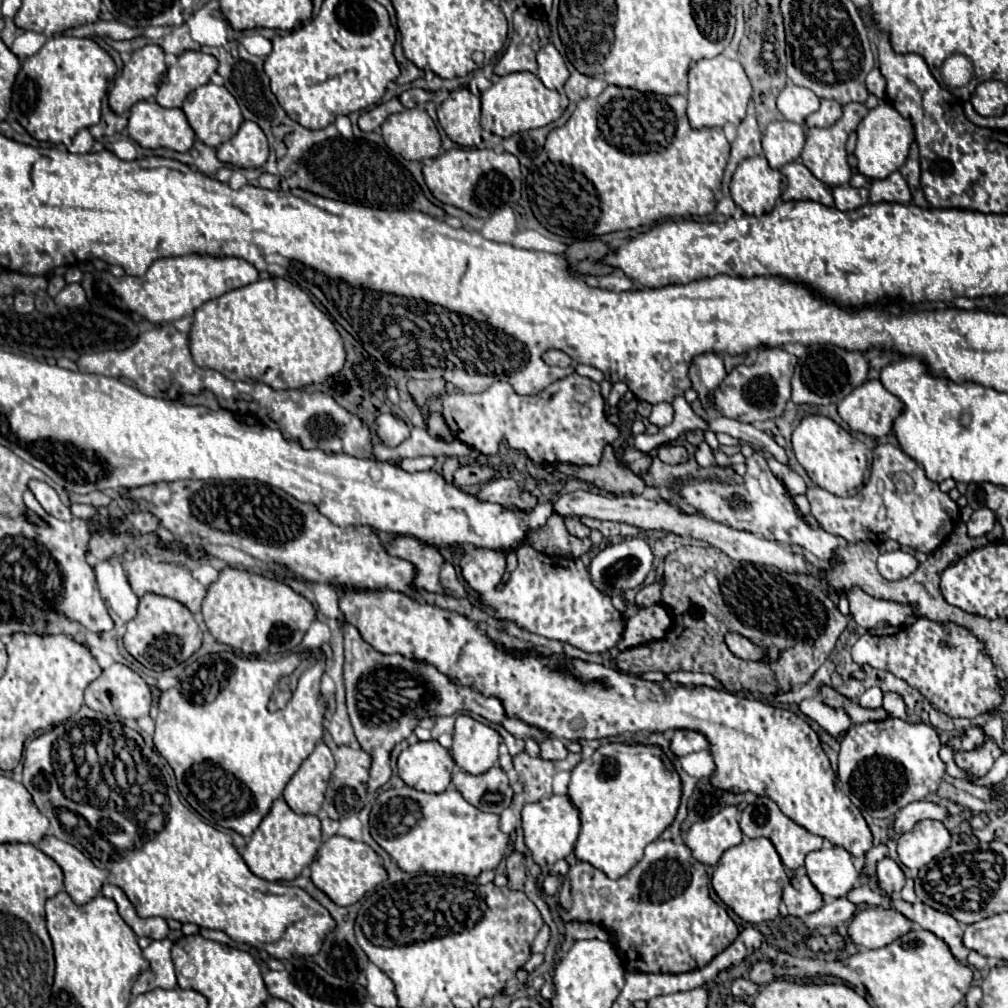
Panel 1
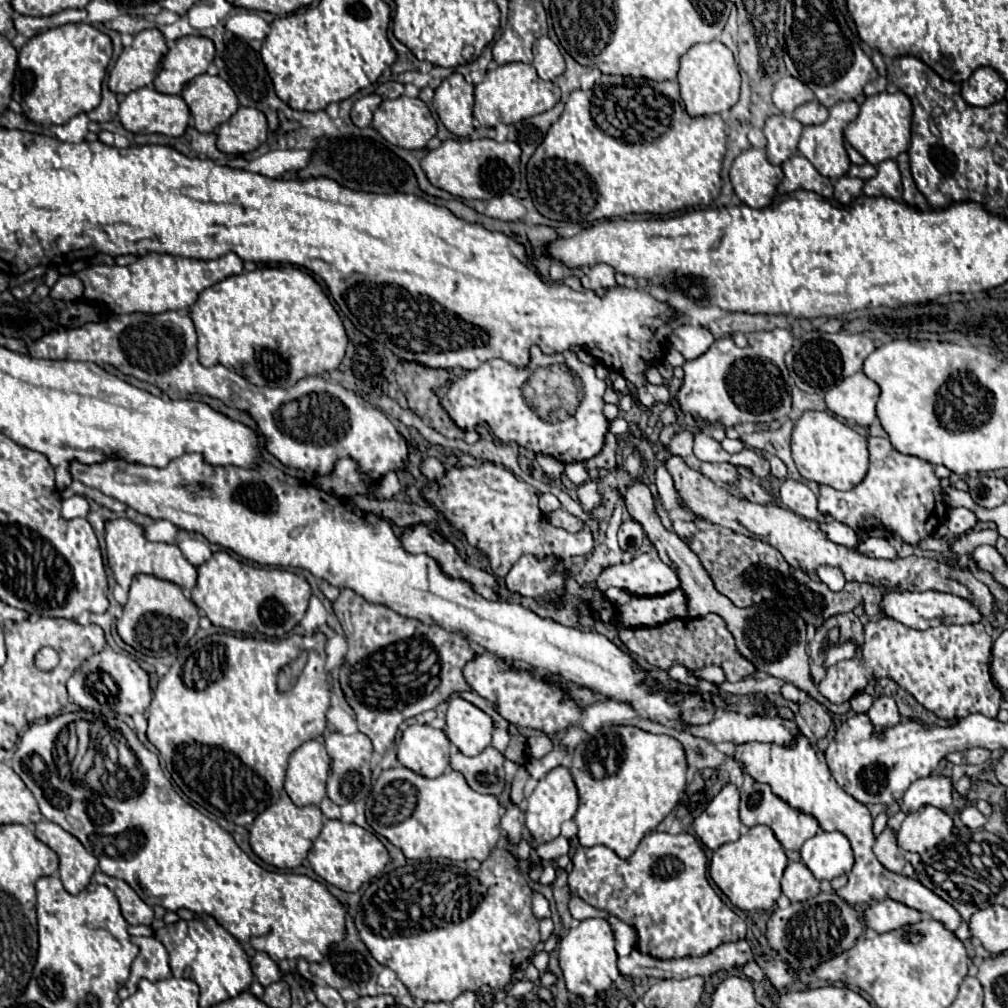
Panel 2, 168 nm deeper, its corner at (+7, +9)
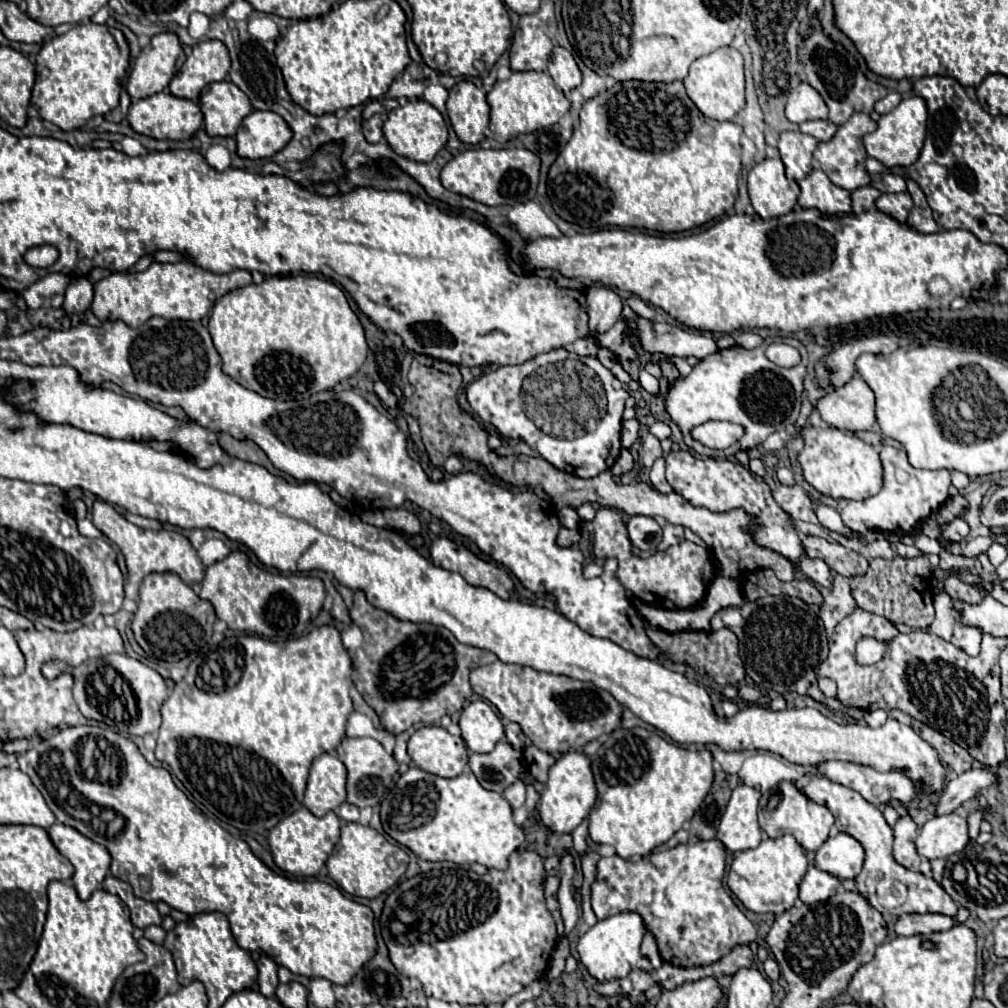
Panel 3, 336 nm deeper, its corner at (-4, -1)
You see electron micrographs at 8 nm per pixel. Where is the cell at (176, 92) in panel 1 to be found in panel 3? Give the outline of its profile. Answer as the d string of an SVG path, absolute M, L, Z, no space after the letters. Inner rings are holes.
M216 39L202 41L192 47L182 69L170 81L170 93L198 103L200 91L214 81L222 81L228 75L228 69L230 57L226 45Z

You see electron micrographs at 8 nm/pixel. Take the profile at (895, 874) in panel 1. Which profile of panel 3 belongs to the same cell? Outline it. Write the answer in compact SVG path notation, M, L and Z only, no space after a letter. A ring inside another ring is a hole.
M908 815L900 817L896 821L896 825L894 825L894 859L902 867L916 869L920 865L920 857L914 847L916 835L918 835L918 829Z

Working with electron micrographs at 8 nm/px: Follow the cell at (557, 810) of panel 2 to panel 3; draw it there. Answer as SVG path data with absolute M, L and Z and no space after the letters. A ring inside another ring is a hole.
M564 753L552 767L548 783L544 785L544 791L540 795L540 819L552 833L572 833L592 811L592 805L596 801L596 785L590 771L590 759L584 753Z

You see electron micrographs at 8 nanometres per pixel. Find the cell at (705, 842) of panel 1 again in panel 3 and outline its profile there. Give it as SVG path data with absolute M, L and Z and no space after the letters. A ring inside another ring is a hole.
M738 785L732 791L716 833L716 839L724 843L730 853L754 849L762 841L762 831L756 819L758 799L760 793L746 785Z

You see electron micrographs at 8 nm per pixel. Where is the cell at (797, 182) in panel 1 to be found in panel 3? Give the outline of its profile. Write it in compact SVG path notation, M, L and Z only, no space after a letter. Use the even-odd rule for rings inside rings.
M812 169L804 179L798 181L798 185L798 205L804 209L814 207L826 215L844 215L852 211L850 193L842 187L836 187L820 169Z

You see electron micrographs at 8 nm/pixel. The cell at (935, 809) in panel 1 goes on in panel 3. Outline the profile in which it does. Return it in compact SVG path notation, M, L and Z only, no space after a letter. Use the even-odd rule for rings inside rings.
M974 767L962 775L956 775L954 779L950 779L944 789L942 789L942 797L936 803L936 815L948 815L952 811L956 811L962 803L974 799L978 795L980 789L984 787L994 787L998 783L998 777L988 773L984 767Z

